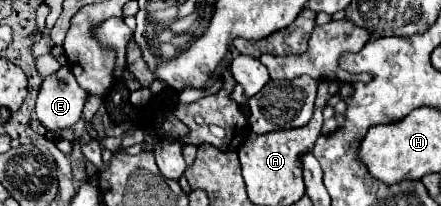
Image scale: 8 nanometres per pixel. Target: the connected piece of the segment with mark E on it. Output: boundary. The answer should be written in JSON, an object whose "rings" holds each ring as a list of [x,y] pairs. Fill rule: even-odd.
{"rings":[[[61,66],[41,84],[35,114],[47,130],[71,128],[83,112],[85,90],[77,84],[69,66]]]}

